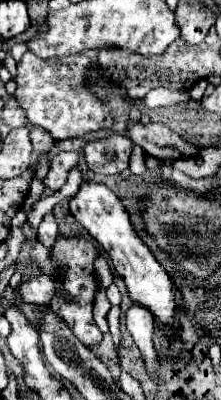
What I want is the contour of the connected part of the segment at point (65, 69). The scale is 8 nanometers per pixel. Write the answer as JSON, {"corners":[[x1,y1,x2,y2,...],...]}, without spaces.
{"corners":[[27,51,23,59,17,63,17,103,25,109,27,119,49,131,57,141,67,137,83,137,85,133,111,129,113,119,109,109,83,85,81,73,91,67,91,59,83,53,55,57,55,59,41,59,35,53]]}

